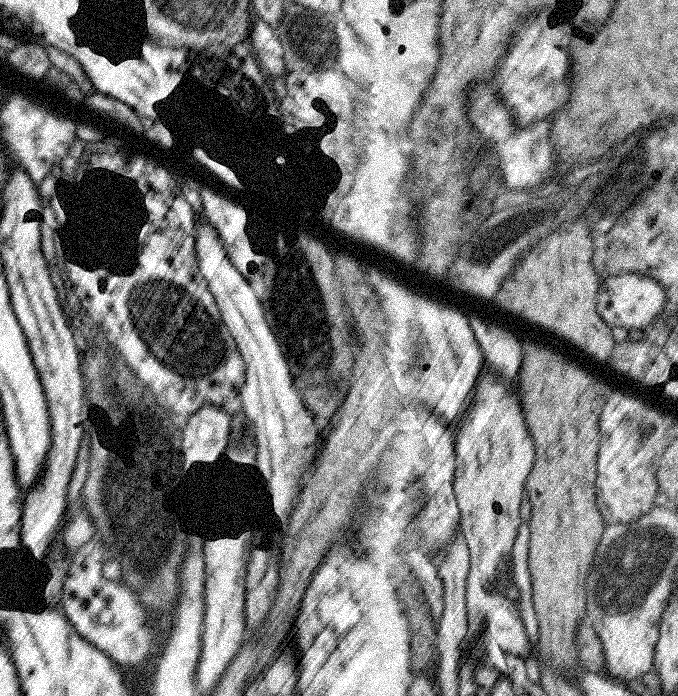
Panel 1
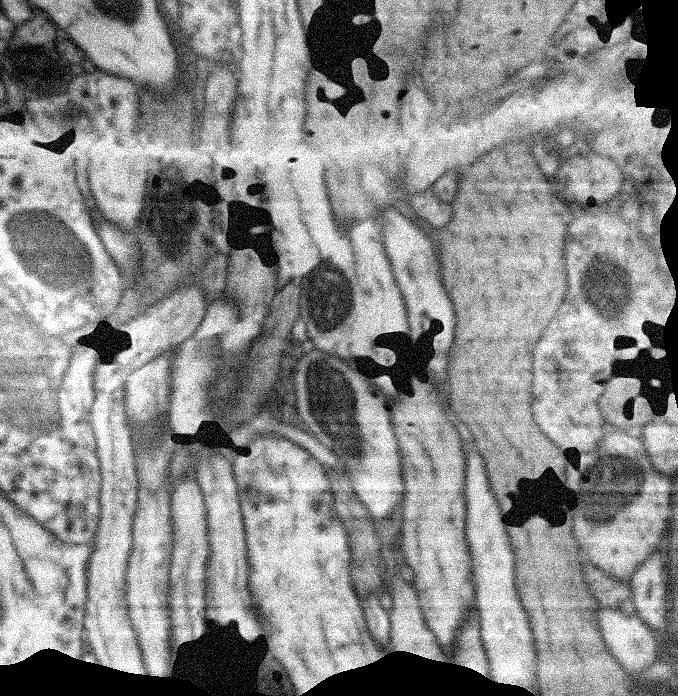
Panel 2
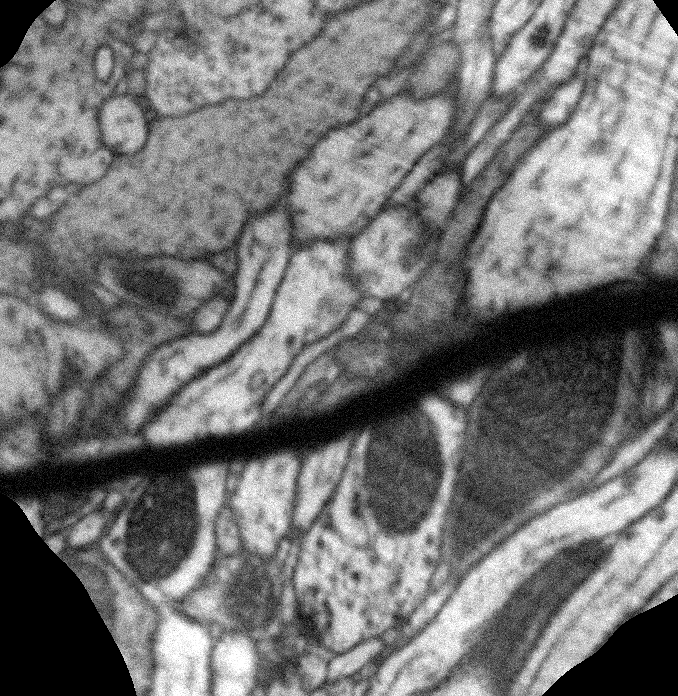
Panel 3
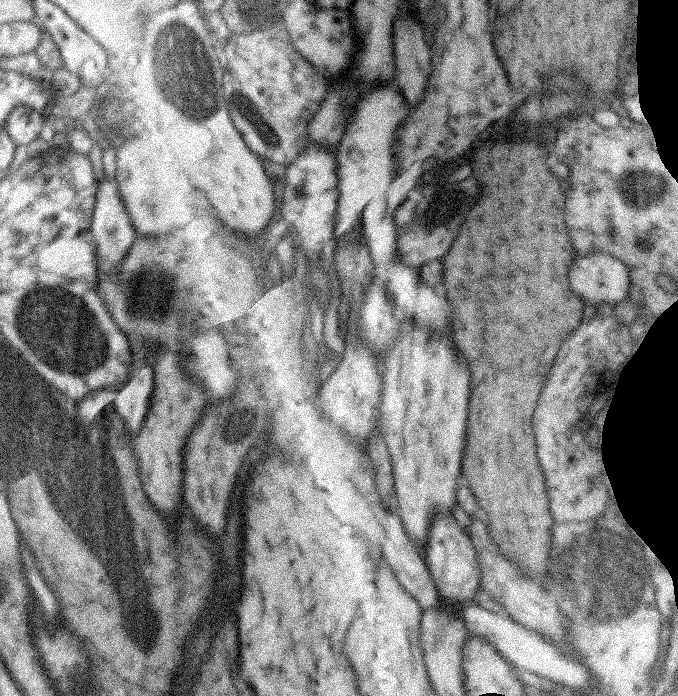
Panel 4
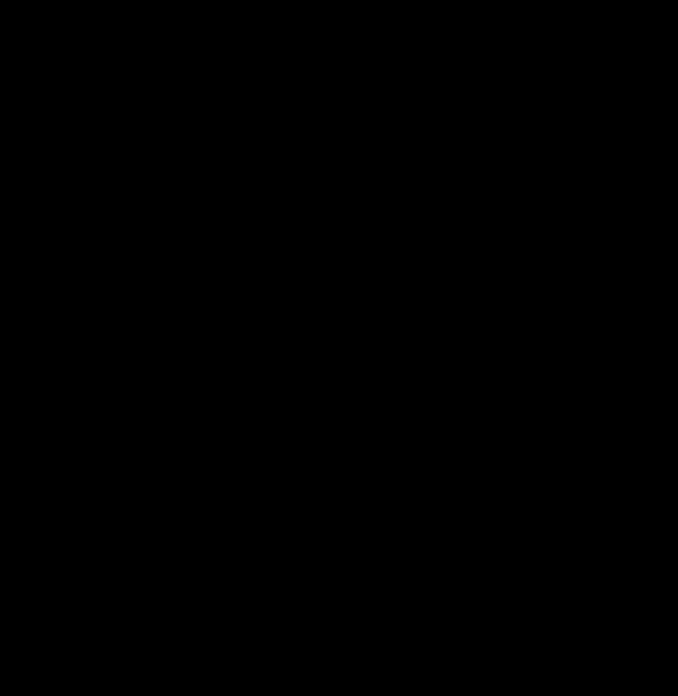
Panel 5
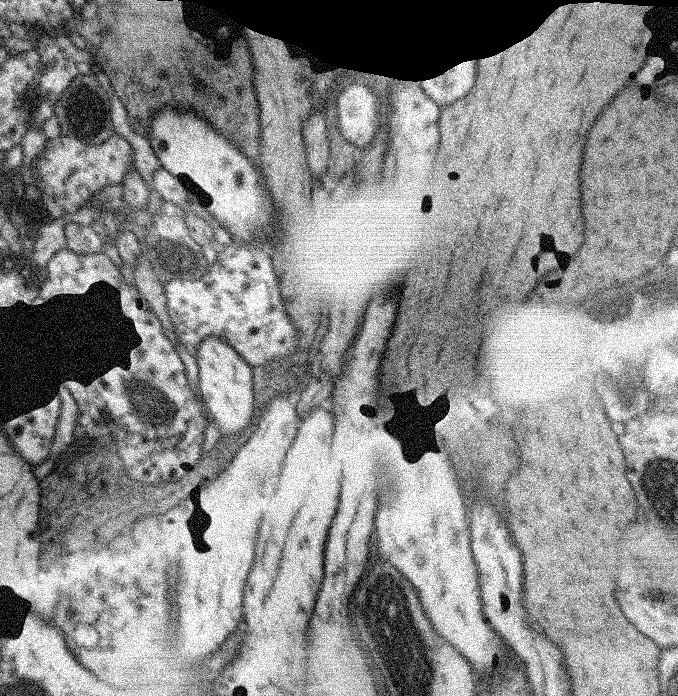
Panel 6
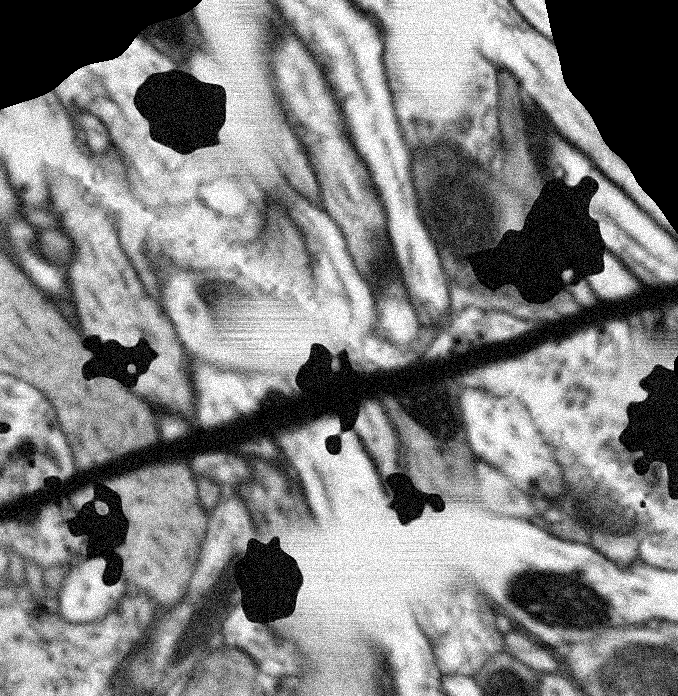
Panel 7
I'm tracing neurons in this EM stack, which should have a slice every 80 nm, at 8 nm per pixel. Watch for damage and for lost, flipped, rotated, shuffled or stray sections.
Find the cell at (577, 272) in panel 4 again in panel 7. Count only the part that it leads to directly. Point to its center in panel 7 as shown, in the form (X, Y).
(91, 590)

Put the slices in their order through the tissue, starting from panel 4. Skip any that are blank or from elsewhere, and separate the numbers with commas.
4, 3, 1, 7, 2, 6

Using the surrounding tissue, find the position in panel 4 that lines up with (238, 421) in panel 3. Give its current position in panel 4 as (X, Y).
(286, 224)

